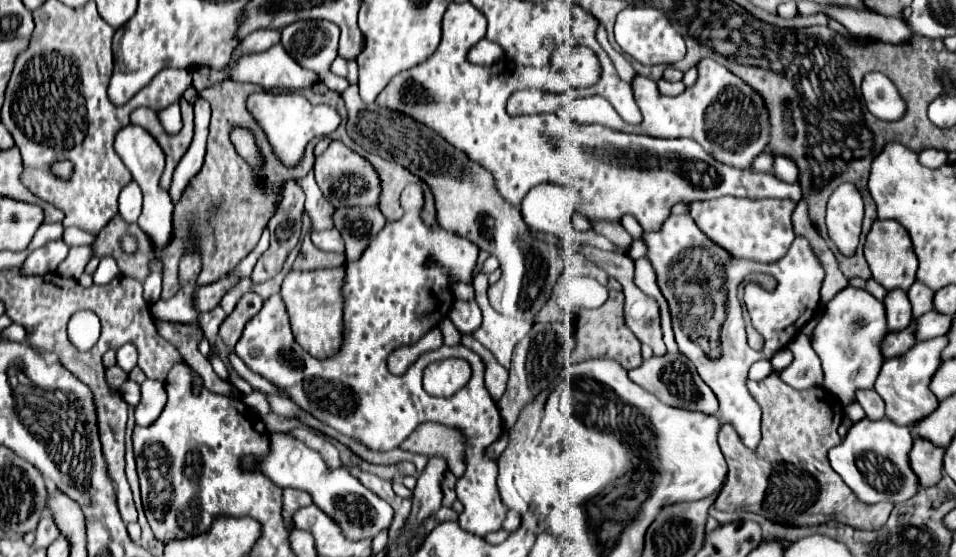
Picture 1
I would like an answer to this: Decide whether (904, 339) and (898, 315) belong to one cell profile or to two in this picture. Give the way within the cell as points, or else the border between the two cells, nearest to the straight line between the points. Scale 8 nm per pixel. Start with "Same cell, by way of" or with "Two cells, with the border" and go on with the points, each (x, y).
Two cells, with the border (890, 332), (898, 332), (903, 328), (907, 328), (907, 326), (909, 326), (909, 324), (911, 324), (912, 321), (914, 321)

